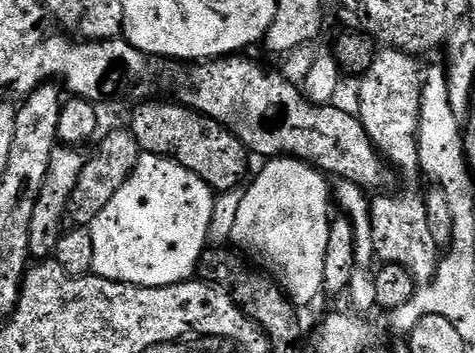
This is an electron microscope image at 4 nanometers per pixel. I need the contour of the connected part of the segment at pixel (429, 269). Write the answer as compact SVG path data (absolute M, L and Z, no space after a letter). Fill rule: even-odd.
M413 188L406 192L397 192L394 196L385 195L389 194L374 195L369 206L371 238L376 259L386 264L403 266L418 285L431 282L431 278L435 278L439 249L435 246L435 238L431 238L431 230L427 226L425 196Z

